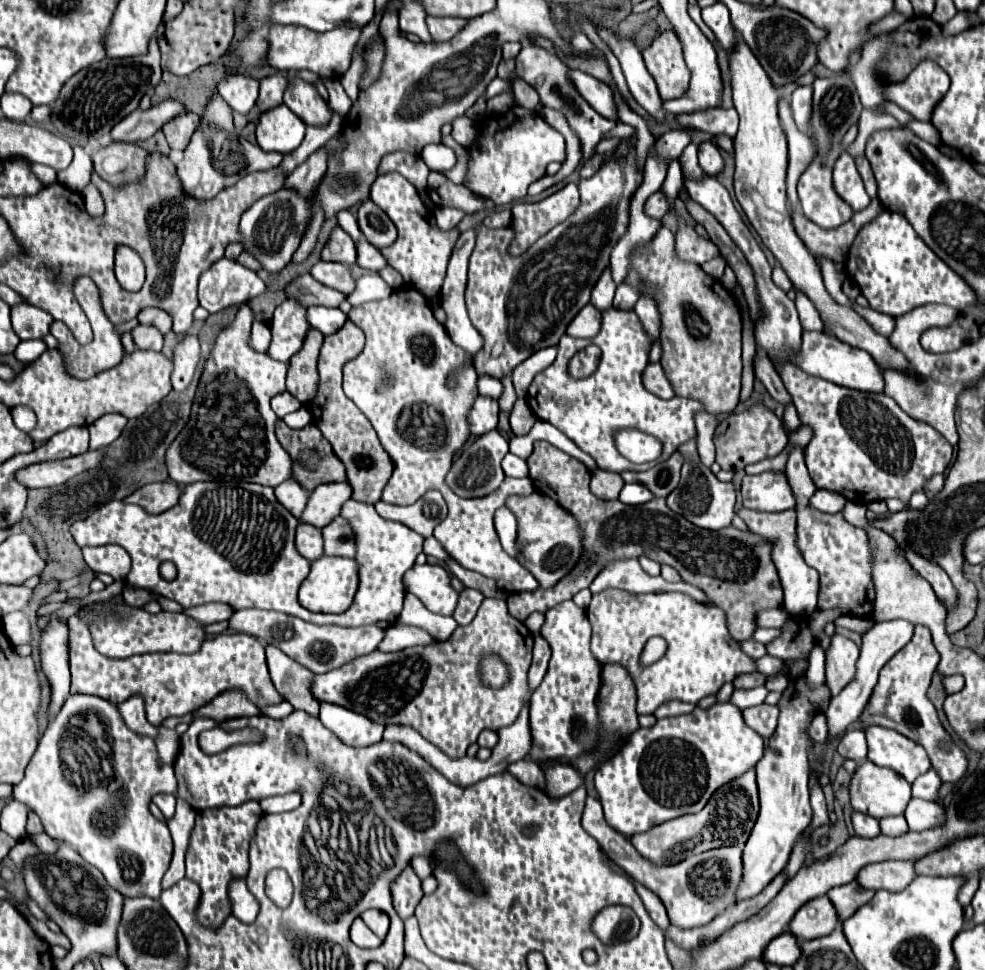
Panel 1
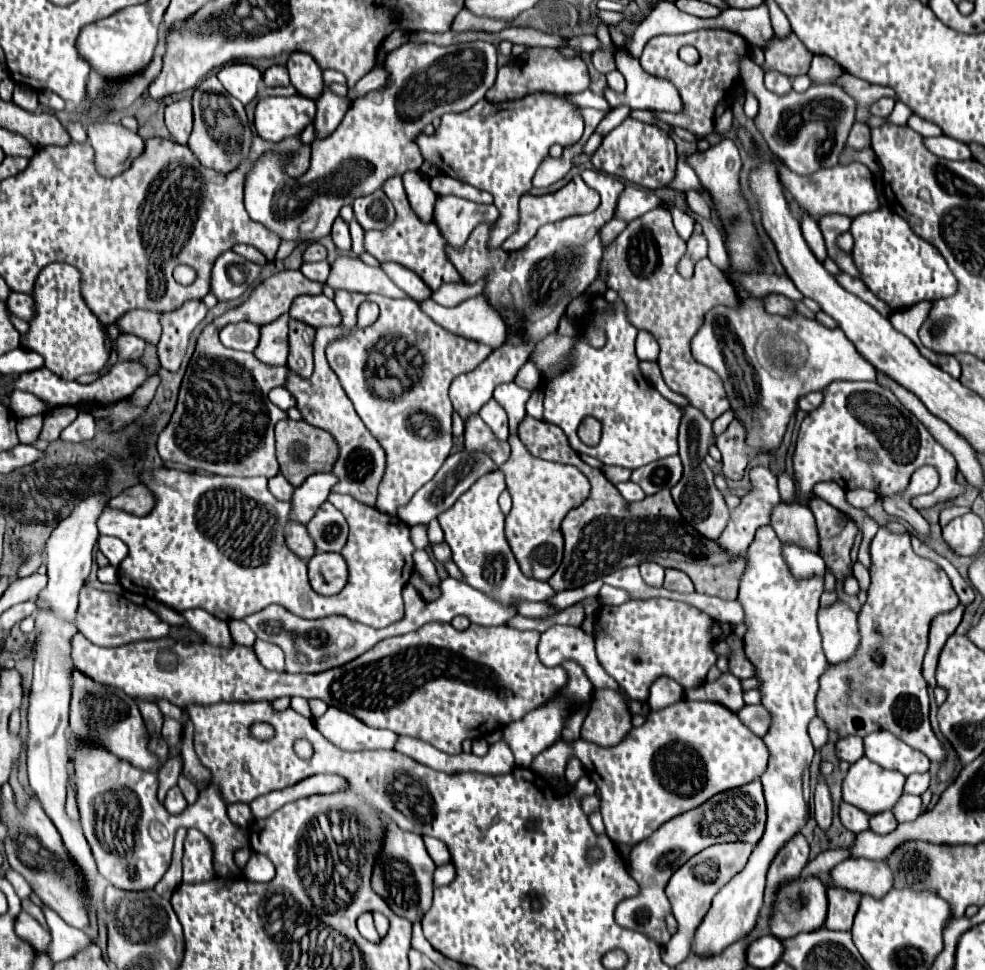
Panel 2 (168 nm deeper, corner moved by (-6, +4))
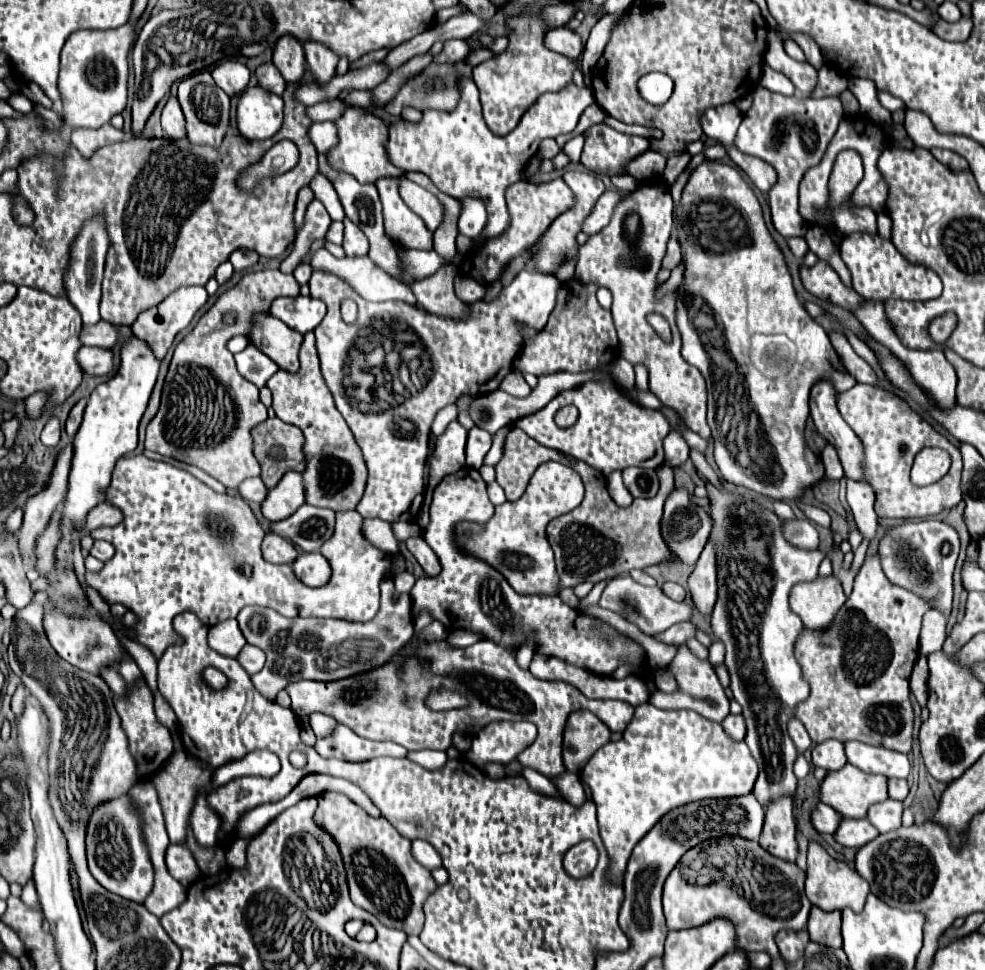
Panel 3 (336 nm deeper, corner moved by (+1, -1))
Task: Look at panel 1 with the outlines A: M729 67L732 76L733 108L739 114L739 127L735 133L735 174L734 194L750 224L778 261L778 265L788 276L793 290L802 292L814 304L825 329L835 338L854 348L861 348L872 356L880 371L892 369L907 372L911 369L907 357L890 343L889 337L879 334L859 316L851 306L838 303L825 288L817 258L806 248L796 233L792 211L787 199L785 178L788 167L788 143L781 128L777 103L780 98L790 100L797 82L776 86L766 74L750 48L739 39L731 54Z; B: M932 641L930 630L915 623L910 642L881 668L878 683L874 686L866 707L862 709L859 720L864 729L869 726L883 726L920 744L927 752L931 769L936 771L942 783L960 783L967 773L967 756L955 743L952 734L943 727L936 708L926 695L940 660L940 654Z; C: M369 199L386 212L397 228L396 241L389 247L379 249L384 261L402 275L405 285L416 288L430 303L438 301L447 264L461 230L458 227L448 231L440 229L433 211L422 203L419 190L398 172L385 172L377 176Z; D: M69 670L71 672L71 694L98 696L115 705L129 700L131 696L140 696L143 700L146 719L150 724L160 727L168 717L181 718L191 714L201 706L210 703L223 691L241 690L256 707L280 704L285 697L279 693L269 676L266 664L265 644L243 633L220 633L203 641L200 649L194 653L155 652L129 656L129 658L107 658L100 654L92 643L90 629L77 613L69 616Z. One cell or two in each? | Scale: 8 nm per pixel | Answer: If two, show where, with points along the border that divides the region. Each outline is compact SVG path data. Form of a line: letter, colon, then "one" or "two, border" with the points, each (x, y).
A: one
B: one
C: one
D: one

